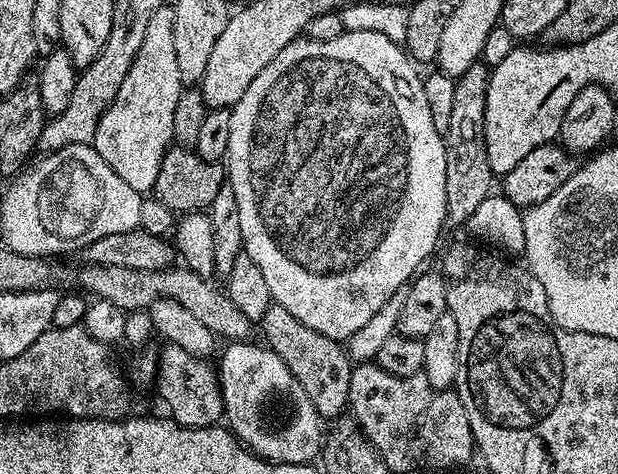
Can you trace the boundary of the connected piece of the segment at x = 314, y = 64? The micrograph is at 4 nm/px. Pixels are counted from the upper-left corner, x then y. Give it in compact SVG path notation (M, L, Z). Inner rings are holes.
M343 30L342 35L332 41L299 37L280 49L280 53L276 53L276 57L272 57L272 61L268 61L260 73L256 73L256 81L248 85L244 97L240 97L230 111L224 166L228 186L236 193L236 201L240 205L244 253L252 257L260 273L264 273L271 300L284 305L292 317L304 321L308 329L324 333L324 337L345 341L352 337L352 333L356 333L356 329L364 329L364 325L368 325L373 315L384 306L384 301L388 301L396 289L407 286L419 274L423 266L421 263L433 253L442 235L442 226L447 226L444 193L446 141L443 132L432 125L432 113L428 109L428 100L424 98L423 76L418 75L417 70L419 68L405 50L381 33Z

